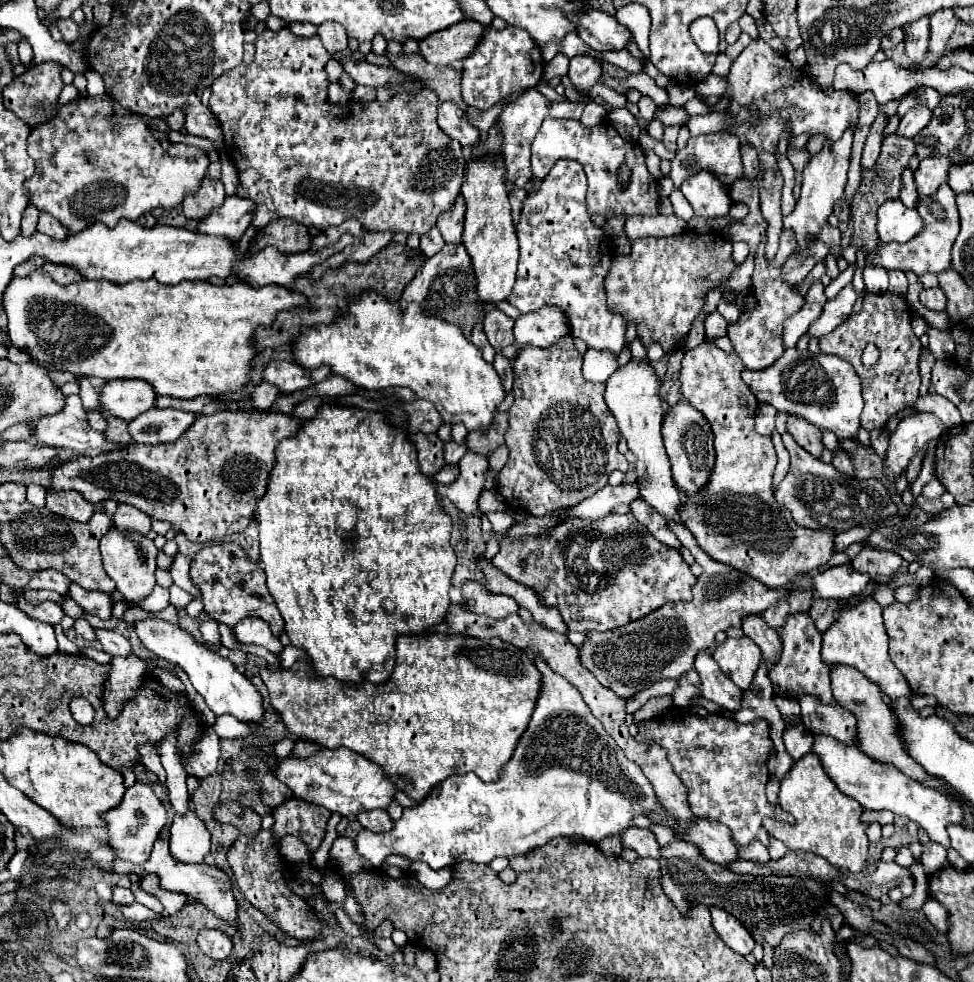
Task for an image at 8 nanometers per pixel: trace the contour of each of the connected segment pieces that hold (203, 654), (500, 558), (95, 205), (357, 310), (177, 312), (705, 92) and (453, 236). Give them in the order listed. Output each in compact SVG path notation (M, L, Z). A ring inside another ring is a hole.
M150 613L146 619L134 621L134 631L148 651L152 651L156 657L170 661L172 665L178 665L180 669L186 671L194 689L206 699L208 707L214 713L218 713L218 715L230 713L238 721L244 721L244 723L258 723L262 719L262 715L264 715L262 695L256 691L256 687L230 663L230 659L220 657L206 643L196 641L178 623L158 619L156 613Z
M610 513L602 521L562 521L546 537L500 541L494 567L534 589L542 601L560 611L568 629L608 631L636 621L668 601L690 601L696 577L678 549L656 541L632 513Z
M110 95L78 97L66 103L62 109L58 109L54 119L32 129L28 137L28 155L36 163L36 173L26 181L30 203L56 217L70 229L70 233L80 233L94 223L104 223L112 229L120 219L138 221L140 215L156 207L172 209L180 205L186 195L198 191L210 163L200 147L172 143L172 153L164 151L142 117L120 117L114 113L114 101Z
M366 291L354 297L354 301L350 301L350 309L342 317L338 317L338 321L302 329L302 333L294 339L292 353L296 363L300 363L302 367L314 369L328 365L332 373L350 379L362 389L384 389L398 385L410 387L420 399L436 405L444 423L464 423L468 431L486 431L494 419L496 407L504 401L504 387L498 373L490 363L482 359L482 353L462 335L462 329L458 325L424 315L420 305L408 305L406 309L402 309L400 305L390 303L386 297L380 297L374 291Z
M38 269L26 277L14 277L10 285L6 287L6 293L2 297L2 309L8 317L8 335L10 343L26 351L34 361L38 361L42 367L48 371L68 371L76 379L80 377L100 377L104 381L110 379L144 379L152 385L154 393L158 395L170 395L176 399L194 399L198 395L226 395L230 391L236 391L248 383L248 369L250 369L250 359L254 357L254 347L252 347L252 335L258 325L270 325L276 317L278 311L282 309L292 309L292 307L302 307L306 305L306 297L302 297L296 291L290 291L286 287L278 285L264 285L264 287L250 287L248 283L234 283L234 285L212 285L208 281L180 281L178 285L162 285L158 281L130 281L126 285L114 285L110 281L78 281L72 285L58 285L44 269Z
M710 74L703 81L697 83L696 90L703 97L711 95L722 96L727 88L727 80L725 78L718 77Z
M458 195L454 205L446 211L438 215L438 229L444 237L446 243L462 243L462 227L464 227L464 197Z

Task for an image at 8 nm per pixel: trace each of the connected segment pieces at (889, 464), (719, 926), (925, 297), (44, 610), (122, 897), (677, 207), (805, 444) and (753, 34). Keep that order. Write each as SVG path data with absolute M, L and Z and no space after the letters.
M934 413L906 415L890 437L890 447L884 459L884 473L888 477L898 477L908 467L916 451L920 451L932 437L940 437L942 433L944 425Z
M710 909L710 913L712 913L712 925L720 935L720 939L736 953L750 955L754 947L754 939L746 931L746 927L740 925L740 921L730 913L726 913L724 909Z
M940 287L924 289L924 291L920 293L920 303L922 303L926 309L932 309L932 311L946 311L946 295L942 293Z
M19 594L18 598L18 607L22 609L22 611L26 611L30 617L36 617L38 621L46 621L46 623L50 623L50 625L58 625L60 621L62 621L62 617L64 617L64 611L62 611L62 607L58 605L58 603L52 603L52 601L46 601L46 603L40 603L40 605L30 605L25 598L24 594Z
M116 887L114 889L114 903L116 905L132 905L134 903L134 895L130 889L120 889Z
M670 195L670 201L674 205L674 215L682 221L690 221L694 215L694 209L690 209L690 203L684 199L684 195Z
M794 415L788 417L786 425L788 425L790 435L802 449L806 449L812 457L820 457L820 453L824 451L824 445L822 445L822 433L818 427L810 425L810 423L802 421L802 417L794 417Z
M744 13L740 17L738 24L740 25L741 30L749 34L752 39L760 38L755 20L747 13Z

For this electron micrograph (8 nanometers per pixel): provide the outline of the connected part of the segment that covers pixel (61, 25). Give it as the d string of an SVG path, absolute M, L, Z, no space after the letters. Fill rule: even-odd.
M72 17L56 19L56 27L62 31L66 43L74 43L78 39L78 25L72 21Z

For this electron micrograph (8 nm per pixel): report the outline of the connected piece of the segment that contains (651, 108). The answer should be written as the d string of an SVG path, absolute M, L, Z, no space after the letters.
M642 97L638 101L638 109L640 109L640 117L646 119L646 121L650 121L652 115L654 115L654 111L656 111L656 105L654 105L654 101L650 97Z

